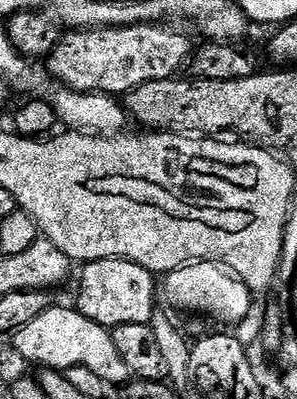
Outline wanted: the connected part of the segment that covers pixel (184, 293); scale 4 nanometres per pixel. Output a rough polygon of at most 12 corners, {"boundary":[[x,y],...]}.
{"boundary":[[216,263],[165,272],[167,308],[235,325],[252,292]]}

